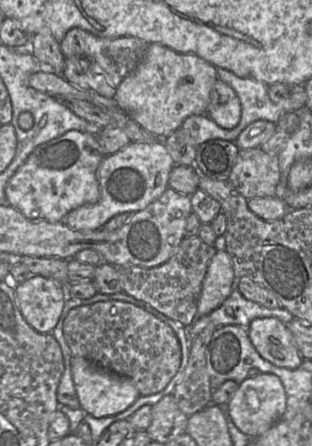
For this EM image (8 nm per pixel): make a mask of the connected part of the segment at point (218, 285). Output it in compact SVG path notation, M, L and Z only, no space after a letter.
M216 251L203 280L197 317L207 315L222 305L235 288L236 281L228 253Z

